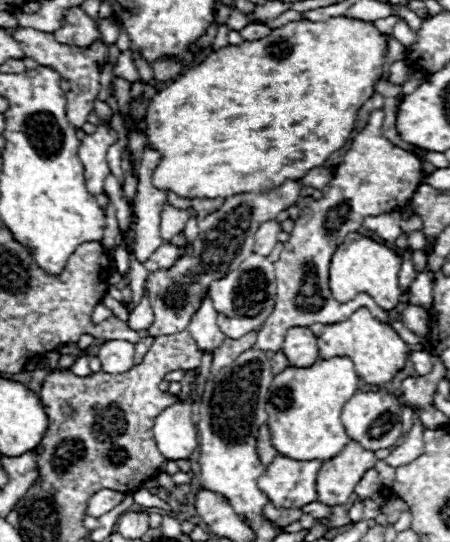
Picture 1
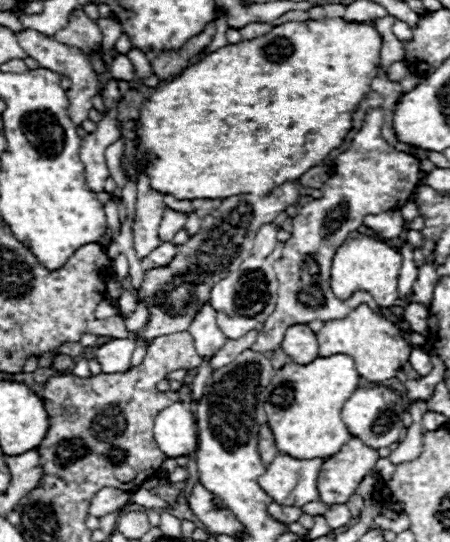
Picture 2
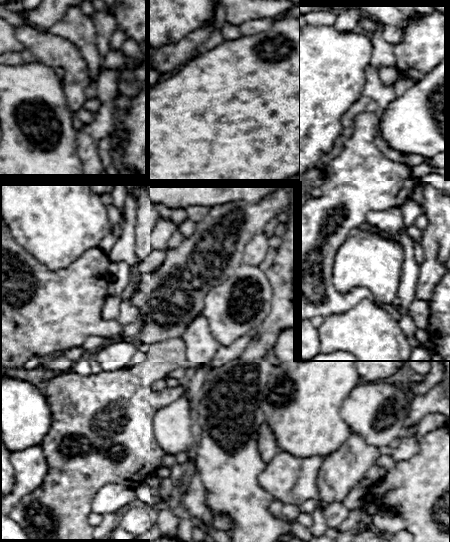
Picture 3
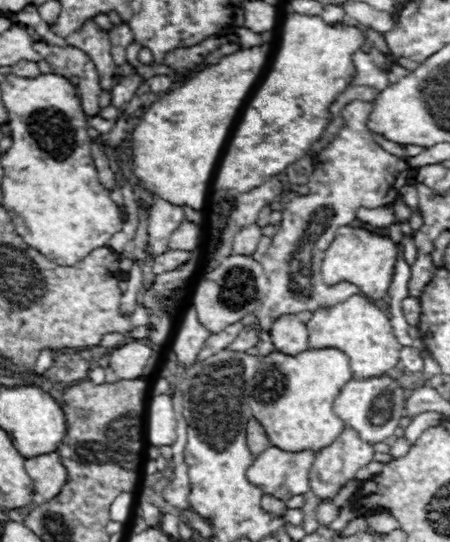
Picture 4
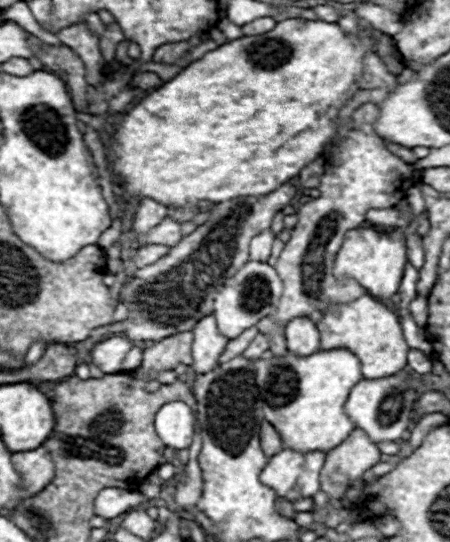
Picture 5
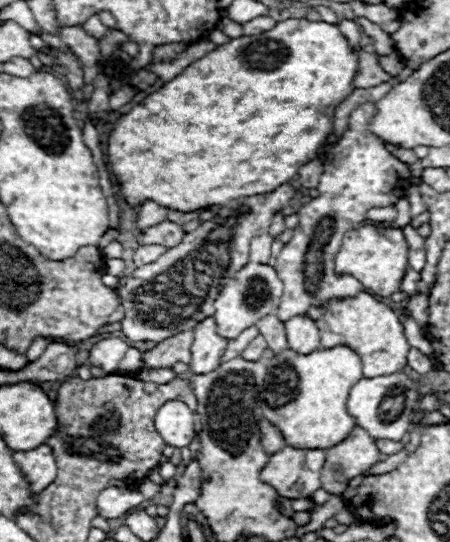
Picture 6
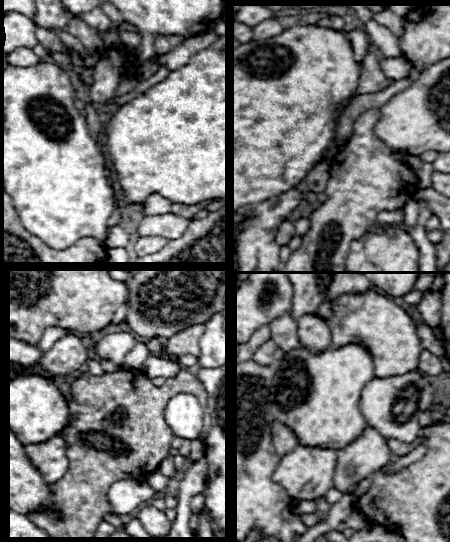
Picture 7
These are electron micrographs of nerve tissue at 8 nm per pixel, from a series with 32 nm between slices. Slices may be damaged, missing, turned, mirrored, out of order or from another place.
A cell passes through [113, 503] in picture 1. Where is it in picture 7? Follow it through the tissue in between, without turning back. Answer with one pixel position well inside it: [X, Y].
[126, 496]

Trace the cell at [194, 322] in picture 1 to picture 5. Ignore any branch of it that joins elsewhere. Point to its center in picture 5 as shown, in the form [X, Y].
[209, 345]

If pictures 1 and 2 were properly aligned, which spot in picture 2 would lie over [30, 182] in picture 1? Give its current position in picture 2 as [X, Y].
[30, 182]

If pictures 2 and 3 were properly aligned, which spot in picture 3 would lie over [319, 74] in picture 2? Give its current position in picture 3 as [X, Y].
[312, 81]

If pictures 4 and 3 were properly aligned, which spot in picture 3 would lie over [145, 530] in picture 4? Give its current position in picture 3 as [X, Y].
[160, 535]

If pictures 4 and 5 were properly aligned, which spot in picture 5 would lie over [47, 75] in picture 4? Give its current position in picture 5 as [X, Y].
[37, 72]

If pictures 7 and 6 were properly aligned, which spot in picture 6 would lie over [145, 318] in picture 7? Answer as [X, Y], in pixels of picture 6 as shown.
[136, 324]

